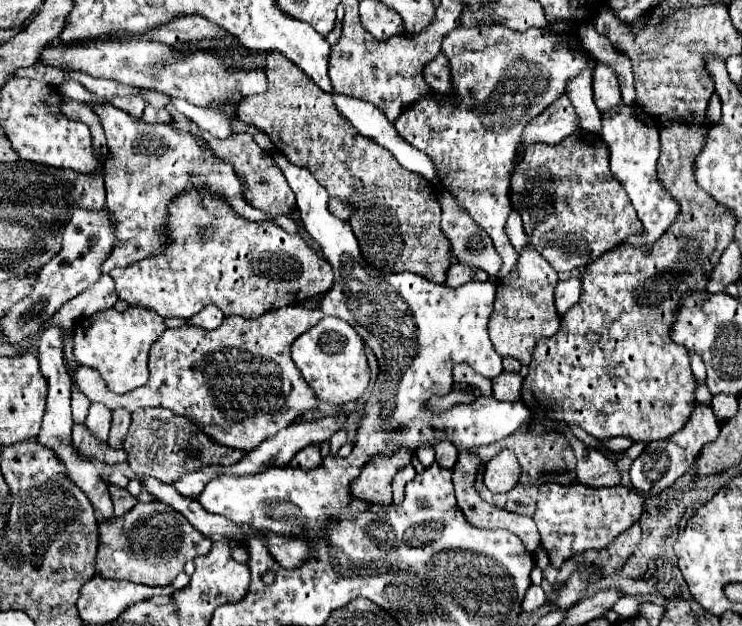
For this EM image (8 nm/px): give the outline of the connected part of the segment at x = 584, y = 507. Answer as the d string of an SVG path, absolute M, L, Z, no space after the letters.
M547 482L539 486L535 524L541 534L541 546L549 554L551 566L559 568L567 558L585 550L605 550L619 534L641 518L643 498L629 492L625 498L625 486L589 488L581 484L557 484Z

